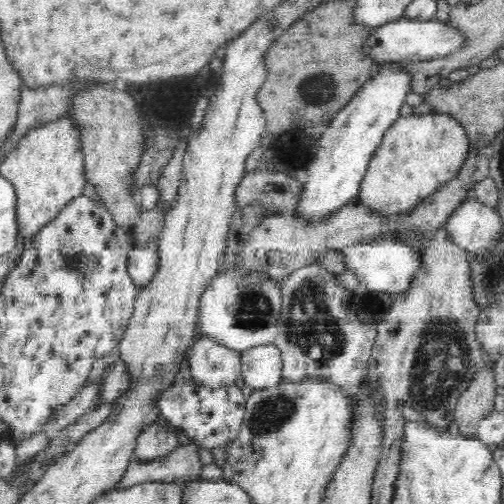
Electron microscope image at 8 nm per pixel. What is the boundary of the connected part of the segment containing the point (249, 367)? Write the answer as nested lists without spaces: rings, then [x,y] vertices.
[[[275,343],[241,351],[241,375],[246,385],[265,389],[282,380],[282,357]]]

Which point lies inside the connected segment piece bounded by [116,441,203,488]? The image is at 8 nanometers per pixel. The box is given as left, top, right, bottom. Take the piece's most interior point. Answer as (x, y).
(183, 464)

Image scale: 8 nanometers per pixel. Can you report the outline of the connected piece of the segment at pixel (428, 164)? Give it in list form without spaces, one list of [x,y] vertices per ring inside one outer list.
[[[418,110],[413,115],[398,117],[370,158],[356,201],[382,218],[402,216],[400,212],[417,209],[429,194],[458,174],[468,158],[469,146],[465,127],[449,114]]]

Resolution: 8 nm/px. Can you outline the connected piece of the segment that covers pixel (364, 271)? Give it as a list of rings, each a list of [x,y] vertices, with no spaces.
[[[378,238],[370,243],[346,246],[342,248],[342,258],[346,270],[354,272],[358,276],[361,287],[372,293],[403,294],[411,287],[412,280],[415,279],[416,272],[420,268],[420,257],[415,249],[406,242],[390,238]]]

